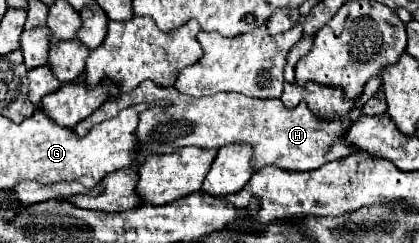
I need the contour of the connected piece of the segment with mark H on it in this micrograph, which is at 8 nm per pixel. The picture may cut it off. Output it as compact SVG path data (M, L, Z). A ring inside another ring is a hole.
M144 81L132 89L132 105L136 103L152 105L140 115L140 125L136 131L140 141L140 161L144 161L148 155L170 153L186 145L218 149L230 143L250 143L254 147L254 171L260 171L264 165L276 165L288 171L312 171L330 161L348 157L358 151L358 147L344 143L344 131L348 131L348 127L342 125L342 119L354 123L364 115L380 115L386 111L382 93L368 99L362 107L354 107L344 117L334 117L330 121L314 115L306 103L298 103L296 107L288 109L284 107L282 99L252 99L236 93L216 93L196 99L180 93L176 87L160 87L152 81ZM158 99L170 99L172 105L162 107L156 103Z

